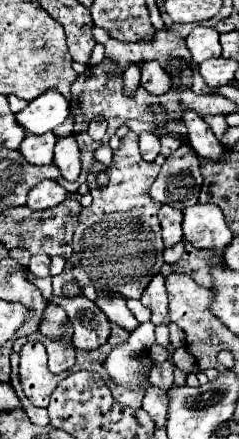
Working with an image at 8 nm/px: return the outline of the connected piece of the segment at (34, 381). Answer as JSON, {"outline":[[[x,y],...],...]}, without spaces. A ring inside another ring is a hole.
{"outline":[[[29,341],[21,349],[21,385],[29,401],[37,407],[47,407],[51,391],[57,387],[61,379],[67,377],[67,373],[49,373],[47,369],[47,353],[43,343]]]}

